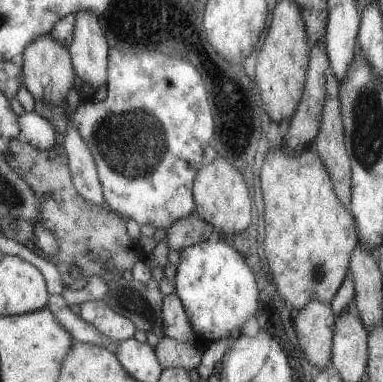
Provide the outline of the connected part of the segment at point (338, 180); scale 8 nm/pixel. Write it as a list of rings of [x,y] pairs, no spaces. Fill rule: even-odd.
[[[327,72],[325,76],[325,102],[322,110],[322,126],[313,140],[312,150],[321,159],[330,173],[334,193],[338,201],[346,208],[349,202],[349,160],[344,142],[344,130],[341,126],[342,114],[339,114],[337,100],[337,79]]]

